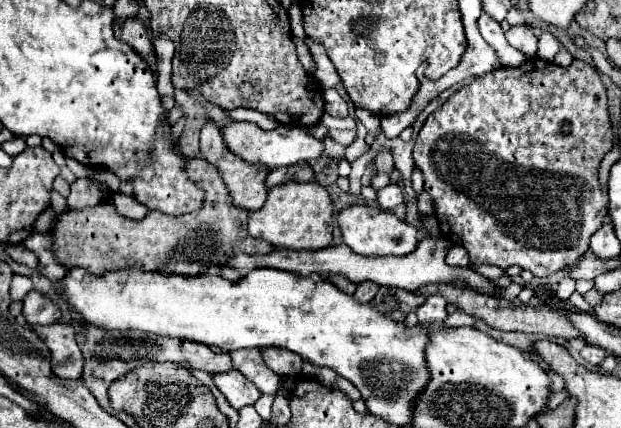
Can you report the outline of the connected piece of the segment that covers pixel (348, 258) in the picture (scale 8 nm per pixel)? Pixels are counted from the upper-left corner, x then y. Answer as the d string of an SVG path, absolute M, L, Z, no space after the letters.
M425 237L423 241L419 241L417 249L405 257L359 257L357 253L351 253L351 249L347 249L347 245L339 245L339 247L327 247L327 249L317 249L317 251L291 251L291 249L275 249L269 255L245 255L239 253L235 257L231 257L231 261L227 261L225 267L237 269L241 275L247 275L253 269L259 267L271 267L271 269L281 269L281 271L289 271L295 275L311 275L317 273L321 277L329 277L331 273L339 273L345 275L349 281L353 283L363 283L363 281L375 281L377 285L385 285L385 287L397 287L397 289L407 289L407 291L417 291L421 285L427 283L453 283L455 279L463 279L467 281L473 289L483 291L487 295L493 293L495 285L475 273L473 269L463 269L463 267L451 267L445 262L447 250L454 246L448 239L439 237Z

